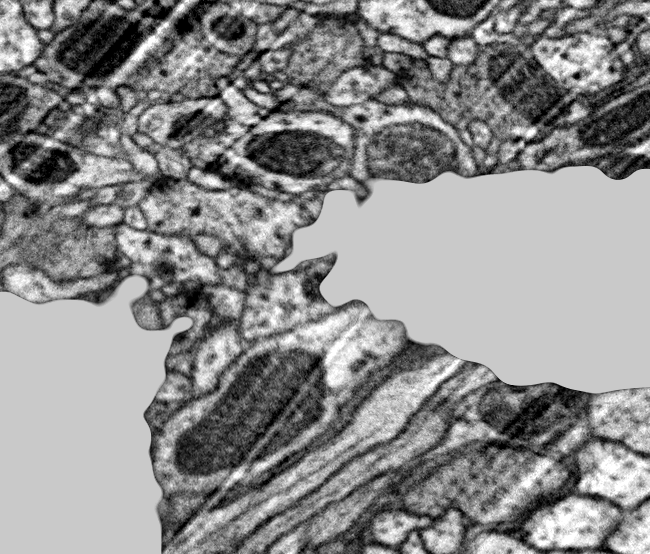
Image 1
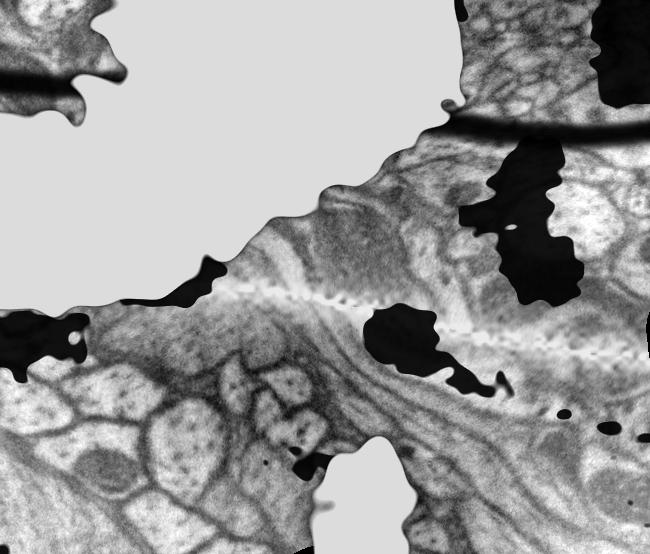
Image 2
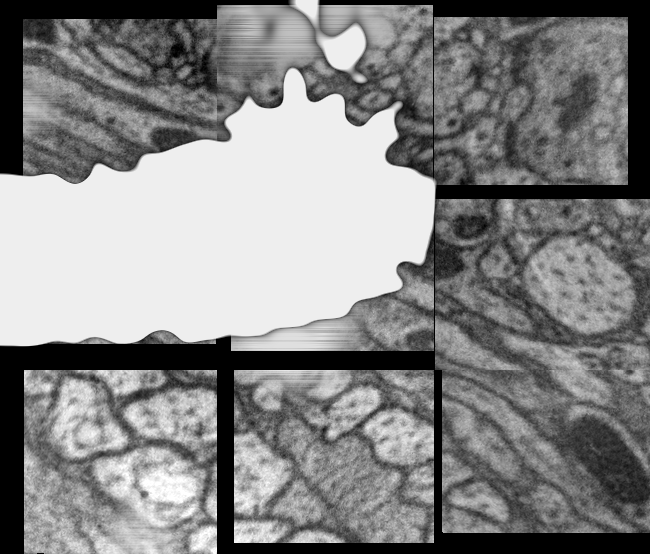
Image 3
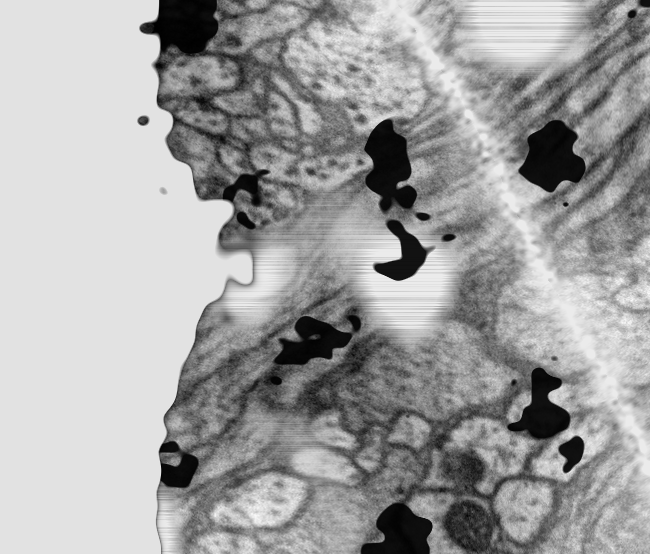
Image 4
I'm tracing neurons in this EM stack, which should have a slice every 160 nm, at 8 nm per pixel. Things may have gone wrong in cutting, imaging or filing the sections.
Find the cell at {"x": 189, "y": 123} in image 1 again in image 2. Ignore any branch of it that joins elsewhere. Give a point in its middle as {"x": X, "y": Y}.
{"x": 526, "y": 59}

